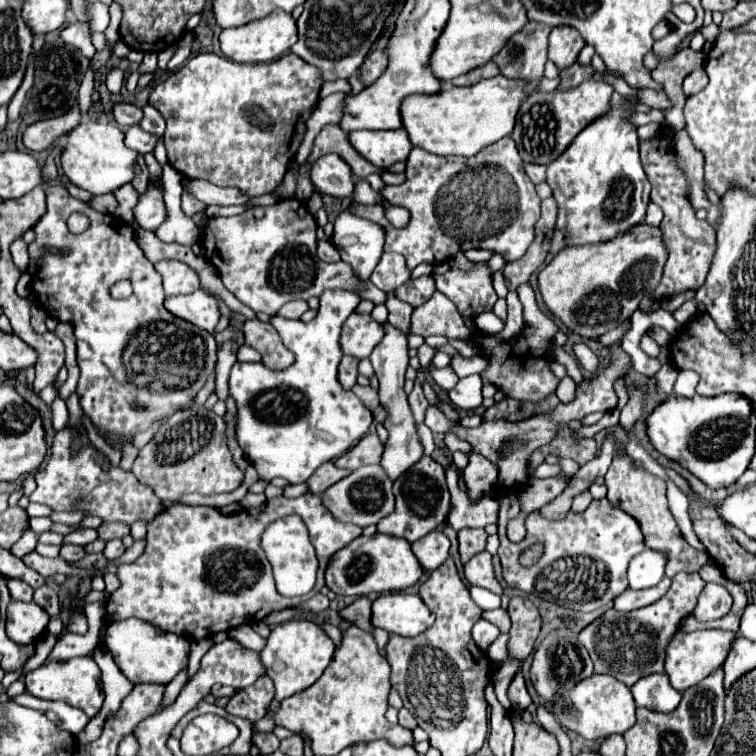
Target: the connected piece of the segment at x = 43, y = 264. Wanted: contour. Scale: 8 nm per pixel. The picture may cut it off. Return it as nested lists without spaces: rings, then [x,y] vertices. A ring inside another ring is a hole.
[[[49,184],[45,194],[47,212],[35,222],[35,240],[27,246],[29,258],[39,264],[39,272],[31,282],[31,292],[49,316],[73,326],[77,362],[81,368],[77,396],[81,408],[85,398],[85,414],[99,428],[99,434],[113,432],[135,436],[147,430],[151,422],[191,406],[195,394],[215,368],[215,338],[179,320],[163,306],[165,294],[161,288],[161,274],[145,258],[129,222],[93,210],[87,202],[73,198],[61,184]],[[71,212],[89,216],[91,226],[87,232],[69,232],[67,218]],[[49,248],[67,248],[69,254],[49,254]],[[123,278],[133,284],[133,294],[125,300],[115,300],[109,288]],[[153,364],[161,370],[161,382],[153,382]],[[157,392],[173,392],[173,396],[165,400],[165,394]]]

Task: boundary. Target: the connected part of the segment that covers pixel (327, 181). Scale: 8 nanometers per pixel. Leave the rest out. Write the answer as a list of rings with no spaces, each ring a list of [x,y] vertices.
[[[325,154],[313,164],[311,182],[317,192],[333,198],[351,198],[355,192],[355,176],[337,154]]]

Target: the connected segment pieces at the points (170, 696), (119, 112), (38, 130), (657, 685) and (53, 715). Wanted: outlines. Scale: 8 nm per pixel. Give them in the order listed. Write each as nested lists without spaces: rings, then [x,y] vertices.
[[[187,668],[181,671],[169,684],[166,685],[162,700],[162,709],[171,705],[181,692],[187,681]]]
[[[115,102],[113,104],[113,116],[121,126],[133,126],[139,124],[139,120],[143,118],[143,112],[139,106],[129,104],[129,102]]]
[[[73,104],[63,116],[29,124],[23,132],[23,144],[33,152],[43,152],[55,140],[59,140],[63,134],[67,134],[67,130],[75,128],[75,124],[79,124],[79,122],[81,122],[81,110],[77,104]]]
[[[653,674],[641,678],[633,688],[633,698],[637,706],[655,712],[673,712],[681,702],[681,692],[675,690],[667,674]]]
[[[21,694],[17,698],[13,698],[17,704],[23,704],[27,708],[35,708],[39,712],[43,712],[55,726],[59,726],[61,730],[67,730],[69,734],[77,736],[85,724],[89,722],[89,718],[83,714],[83,710],[73,708],[65,702],[49,702],[49,700],[39,700],[31,694]]]

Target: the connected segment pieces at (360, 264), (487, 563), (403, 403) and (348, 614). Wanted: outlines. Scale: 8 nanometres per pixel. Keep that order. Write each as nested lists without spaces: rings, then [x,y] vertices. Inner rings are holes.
[[[343,210],[335,220],[333,244],[337,246],[341,260],[349,262],[361,278],[369,278],[383,254],[385,234],[381,226],[363,222],[363,218],[355,218],[355,214]]]
[[[487,550],[475,554],[467,564],[465,564],[465,578],[469,580],[469,584],[487,588],[495,594],[503,594],[495,574],[493,574],[493,566],[491,566],[491,554]]]
[[[383,322],[383,340],[381,344],[375,346],[373,354],[371,354],[371,364],[375,368],[375,374],[379,378],[379,398],[381,404],[387,408],[387,420],[383,422],[383,426],[389,432],[389,440],[385,444],[385,452],[383,452],[383,460],[381,466],[387,470],[387,476],[391,480],[397,480],[399,474],[403,474],[403,470],[411,468],[413,462],[417,462],[423,456],[423,446],[419,442],[417,430],[415,430],[415,420],[407,402],[407,396],[403,392],[403,382],[405,382],[405,370],[409,366],[409,356],[407,356],[407,334],[403,334],[399,328],[391,326],[389,322]]]
[[[360,596],[352,604],[349,604],[347,608],[339,610],[339,616],[351,624],[356,624],[357,628],[365,630],[365,632],[371,632],[373,626],[371,624],[371,600],[366,596]],[[369,624],[370,626],[365,626]]]

